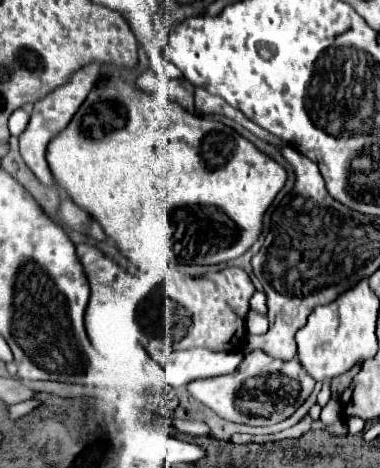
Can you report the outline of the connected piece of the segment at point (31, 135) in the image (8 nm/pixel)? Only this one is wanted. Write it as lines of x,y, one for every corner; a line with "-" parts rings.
100,63
84,65
76,73
72,73
68,83
64,83
62,87
56,87
52,93
48,93
46,97
42,97
40,101
34,103
30,123
28,123
26,131
20,135
20,155
26,161
26,165
32,169
32,173
48,187
56,187
56,181
54,181
54,175
52,175
52,171
48,167
48,161
46,161
46,147
64,129
64,125
68,125
72,121
74,113
80,109
80,105
88,97
90,89
94,87
94,83
98,79
98,73
100,73

